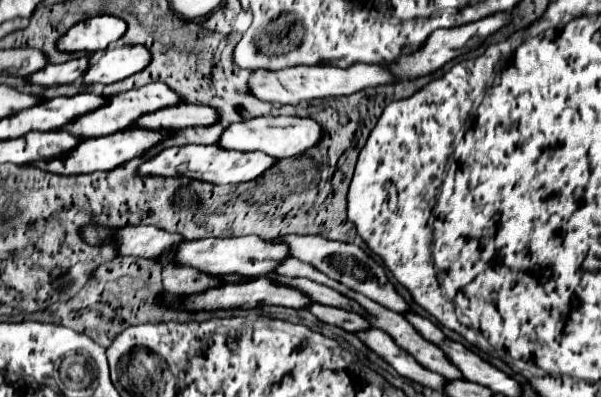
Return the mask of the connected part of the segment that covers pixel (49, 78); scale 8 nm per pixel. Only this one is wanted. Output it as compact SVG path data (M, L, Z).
M73 58L65 64L47 64L45 68L29 74L25 80L35 86L55 86L55 84L73 84L81 78L81 70L89 64L87 58Z

